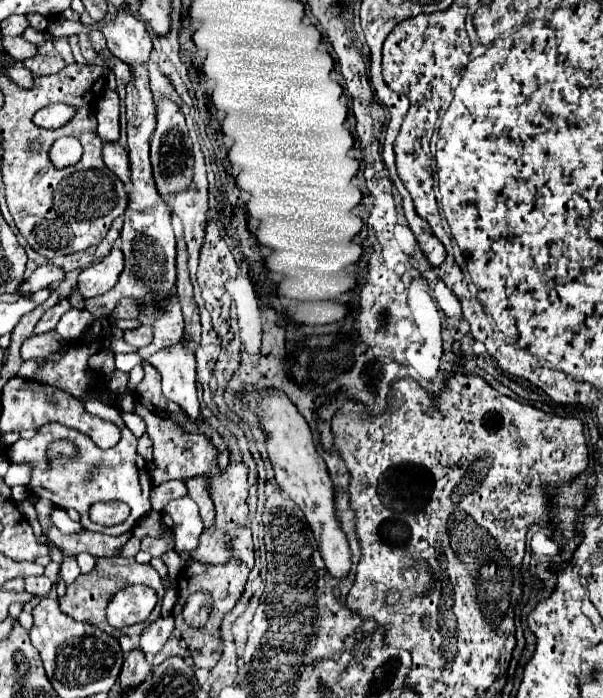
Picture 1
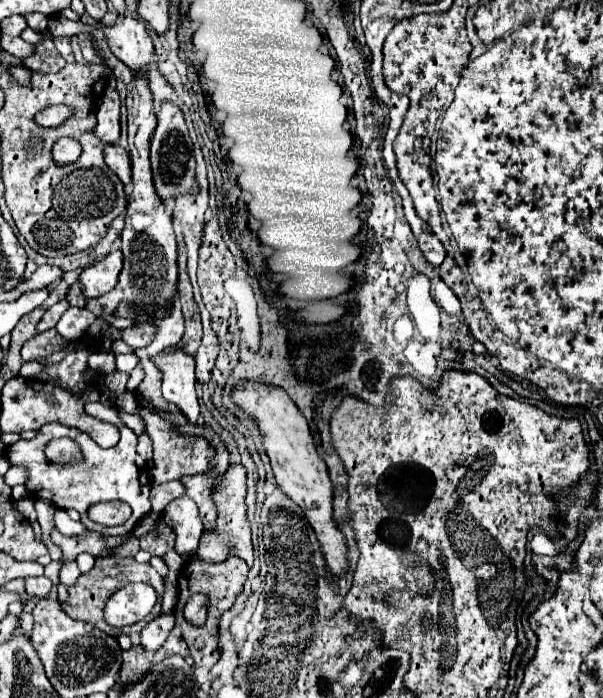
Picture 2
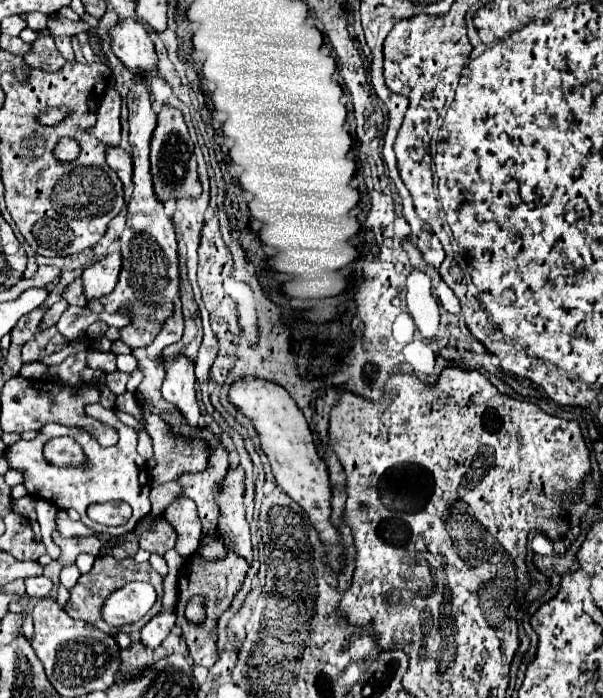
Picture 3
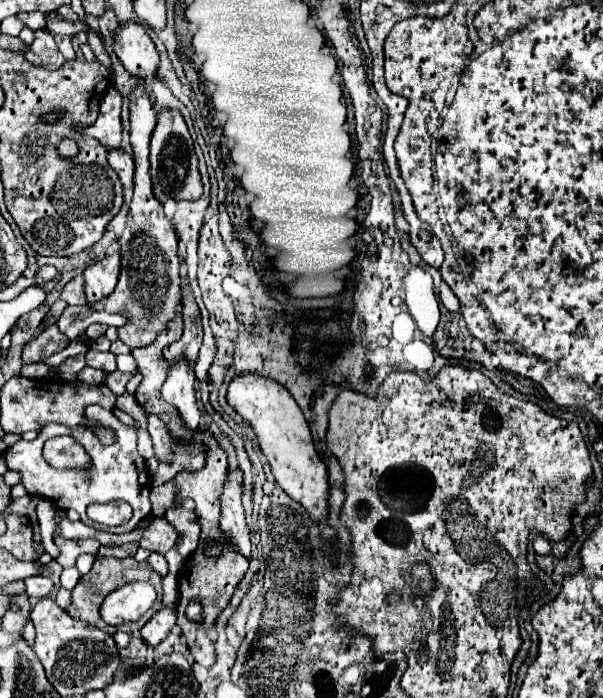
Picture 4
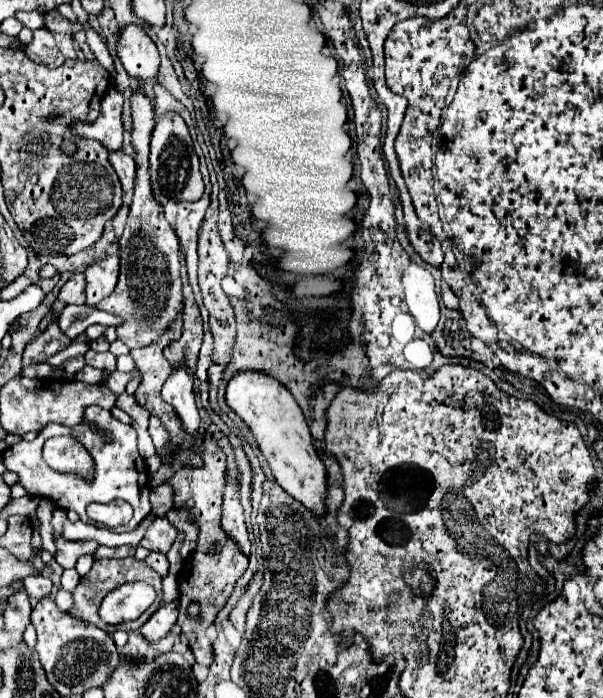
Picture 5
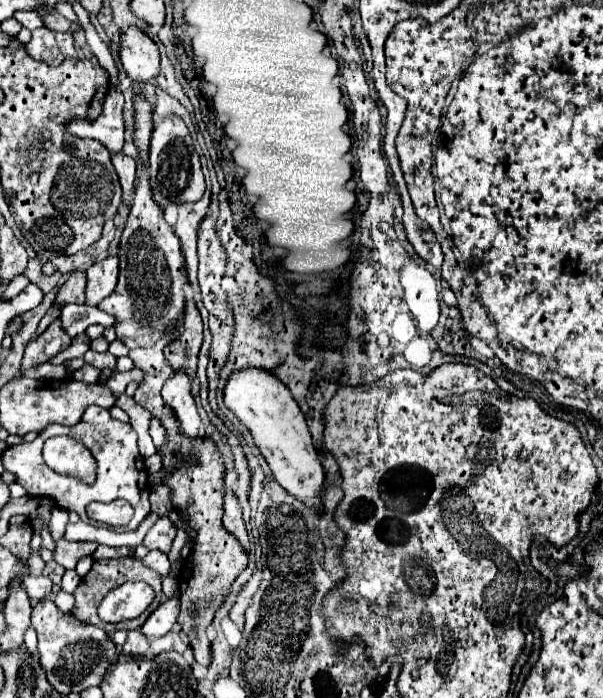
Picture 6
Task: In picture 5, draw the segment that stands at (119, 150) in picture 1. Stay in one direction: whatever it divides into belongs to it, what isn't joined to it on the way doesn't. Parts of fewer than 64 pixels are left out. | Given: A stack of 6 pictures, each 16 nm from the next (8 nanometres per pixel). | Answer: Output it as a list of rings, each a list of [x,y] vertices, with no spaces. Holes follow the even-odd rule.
[[[110,152],[110,162],[122,182],[122,190],[124,190],[124,198],[128,194],[132,194],[134,190],[134,178],[136,178],[136,162],[132,156],[124,154],[124,152]]]

